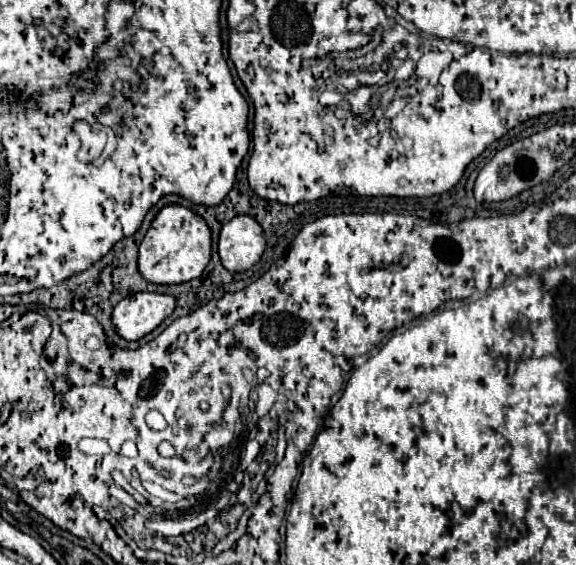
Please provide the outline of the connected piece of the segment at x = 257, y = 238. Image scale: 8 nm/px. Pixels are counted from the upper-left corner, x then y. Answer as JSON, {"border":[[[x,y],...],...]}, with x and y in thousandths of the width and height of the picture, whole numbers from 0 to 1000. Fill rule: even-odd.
{"border":[[[410,381],[382,409],[378,448],[385,469],[403,483],[431,480],[455,455],[458,437],[458,409],[434,381]]]}

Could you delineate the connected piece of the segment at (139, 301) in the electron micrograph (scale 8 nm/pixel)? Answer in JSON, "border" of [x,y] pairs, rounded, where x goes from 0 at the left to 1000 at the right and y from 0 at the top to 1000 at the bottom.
{"border":[[[233,519],[215,526],[194,554],[201,589],[222,604],[240,604],[299,558],[306,529],[285,519]]]}

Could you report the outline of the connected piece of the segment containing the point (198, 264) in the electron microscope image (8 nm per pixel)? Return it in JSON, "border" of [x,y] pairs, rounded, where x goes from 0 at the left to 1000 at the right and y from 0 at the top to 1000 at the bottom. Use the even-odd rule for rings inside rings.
{"border":[[[288,363],[264,391],[253,419],[243,430],[240,476],[260,501],[319,501],[351,487],[365,462],[368,412],[354,384],[316,366]]]}

